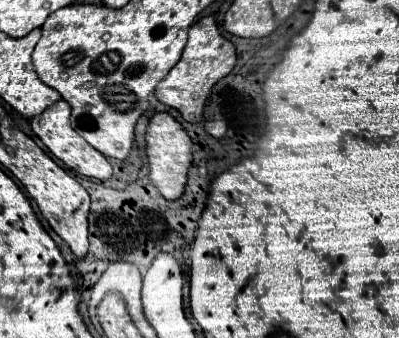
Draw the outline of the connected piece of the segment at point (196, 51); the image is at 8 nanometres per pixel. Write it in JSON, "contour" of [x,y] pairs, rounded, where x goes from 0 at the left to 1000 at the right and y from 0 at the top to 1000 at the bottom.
{"contour":[[[511,47],[491,71],[476,77],[471,124],[466,124],[466,142],[456,154],[456,172],[411,225],[411,237],[391,254],[386,278],[406,308],[446,325],[466,361],[496,367],[496,361],[506,361],[511,296],[521,290],[531,254],[551,231],[561,231],[566,219],[576,219],[586,189],[591,189],[591,142],[586,142],[586,130],[576,118],[566,118],[546,95],[541,59],[531,47]]]}

